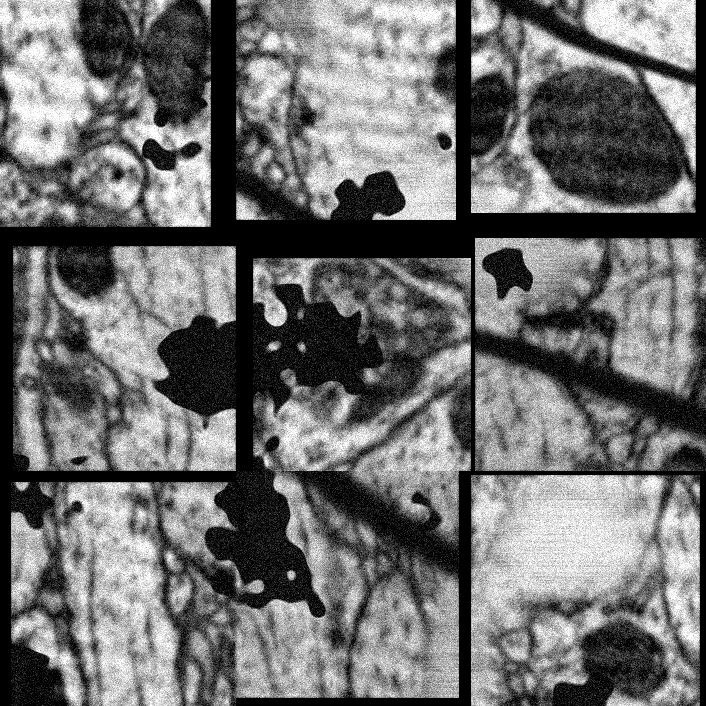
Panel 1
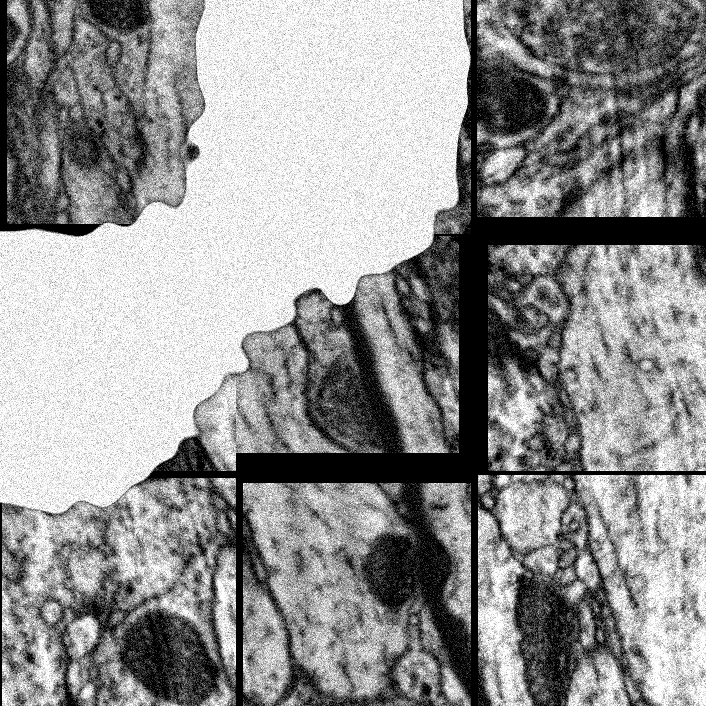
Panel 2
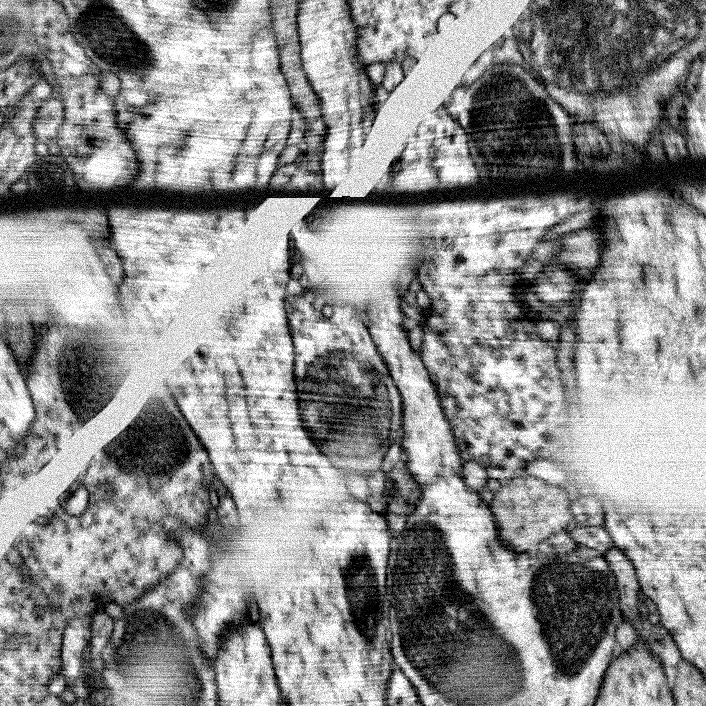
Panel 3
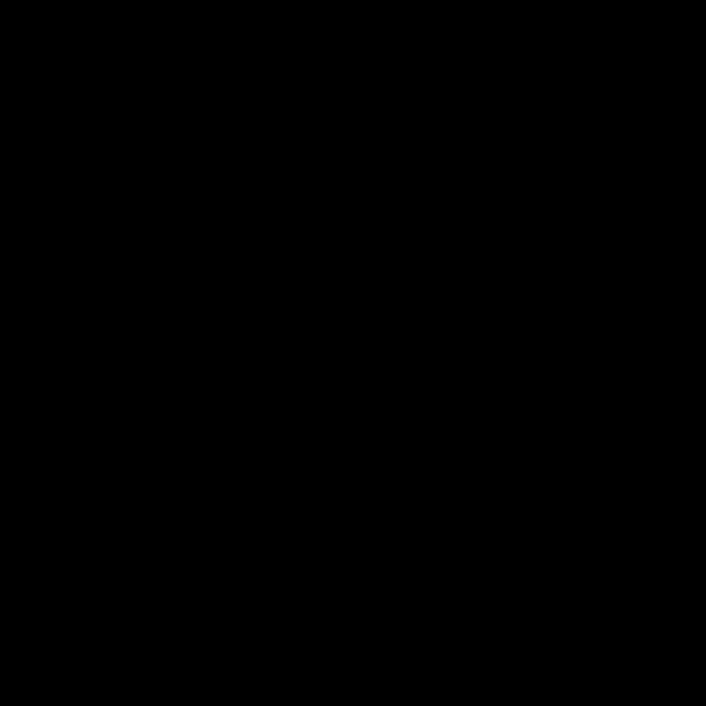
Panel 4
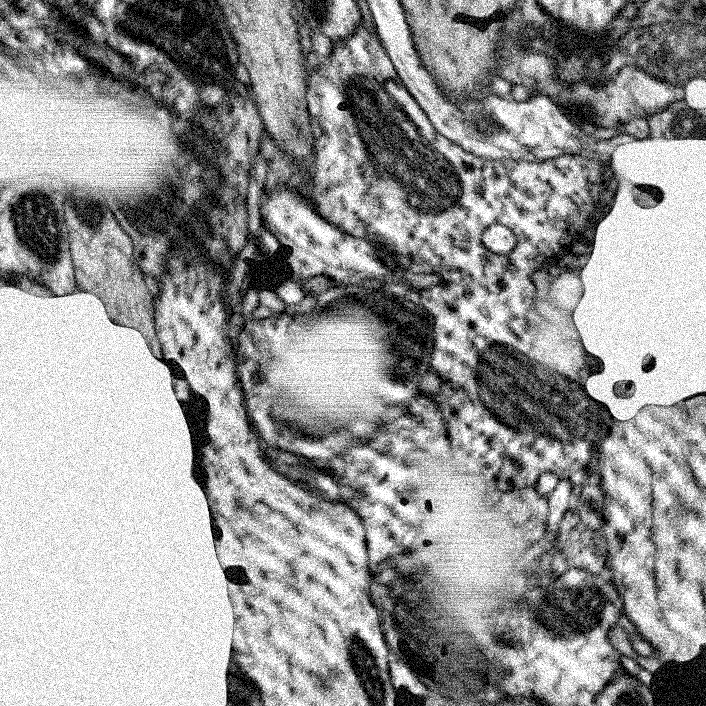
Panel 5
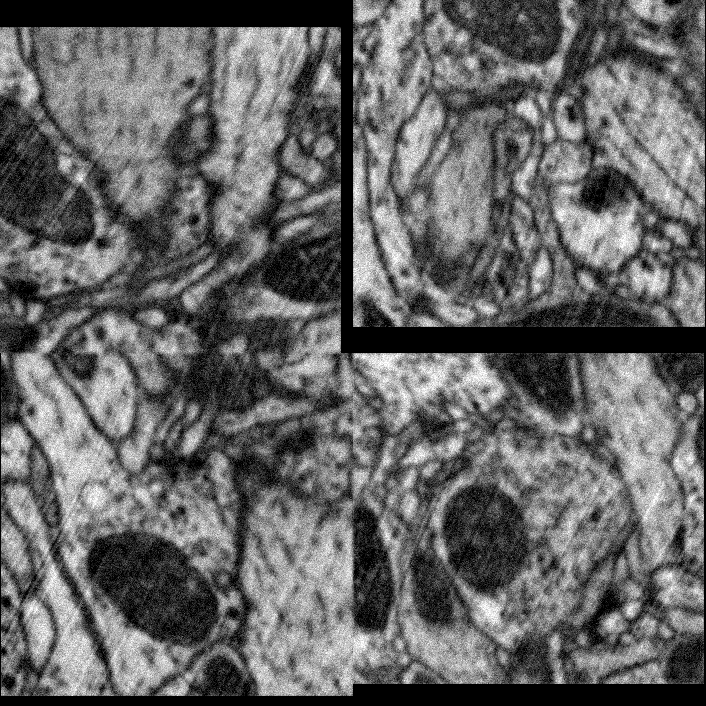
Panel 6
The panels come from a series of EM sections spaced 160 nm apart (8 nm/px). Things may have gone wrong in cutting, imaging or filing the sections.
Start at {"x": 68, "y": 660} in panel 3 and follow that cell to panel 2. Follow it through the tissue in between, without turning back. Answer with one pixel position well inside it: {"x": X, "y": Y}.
{"x": 84, "y": 636}

